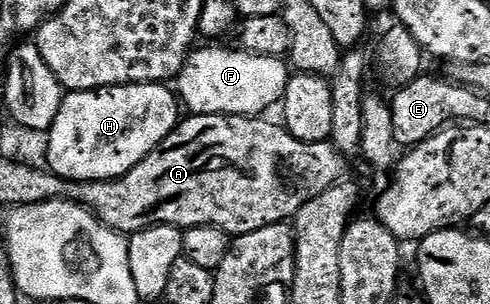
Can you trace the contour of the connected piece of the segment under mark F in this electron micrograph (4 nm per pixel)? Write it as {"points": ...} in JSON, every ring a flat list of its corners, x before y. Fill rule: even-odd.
{"points":[[197,47,191,51,189,58,186,60,186,64,182,67,181,73,178,77,176,77,176,85,178,84,178,88,176,87,179,99,183,102,183,105,186,106,186,109,191,115,200,115,200,116,260,116,263,115,264,112,268,108,274,107,281,103,282,96,286,92,287,83,290,81,291,71,287,61,277,56,266,56,266,55,252,55,249,52,243,52,241,50,235,50,232,52,226,48,201,48]]}

